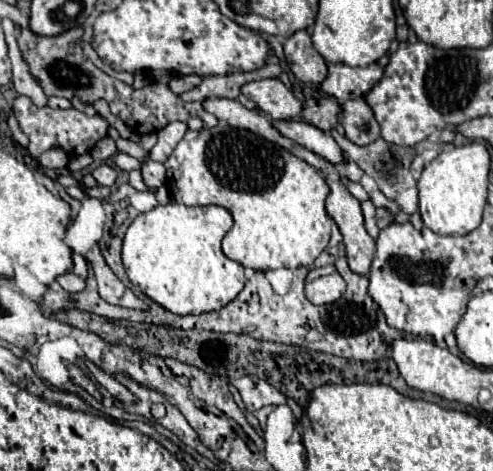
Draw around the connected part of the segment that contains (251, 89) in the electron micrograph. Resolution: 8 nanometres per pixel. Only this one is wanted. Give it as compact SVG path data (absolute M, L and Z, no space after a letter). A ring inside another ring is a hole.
M279 78L249 82L241 88L241 92L253 100L263 112L267 112L273 120L281 118L299 118L303 110L303 102L299 102Z

